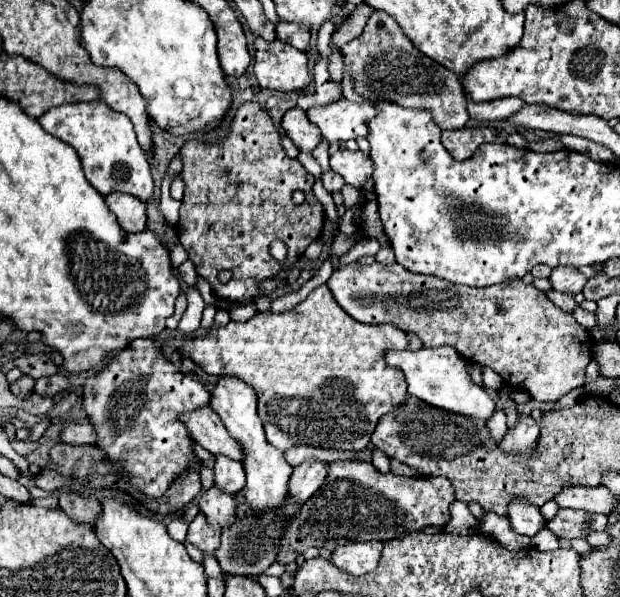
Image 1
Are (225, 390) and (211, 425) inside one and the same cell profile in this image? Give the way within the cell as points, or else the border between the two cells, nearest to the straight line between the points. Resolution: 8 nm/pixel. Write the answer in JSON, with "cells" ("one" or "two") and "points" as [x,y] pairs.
{"cells":"two","points":[[209,405],[220,416],[232,438],[237,439],[239,442],[243,454],[242,461]]}

